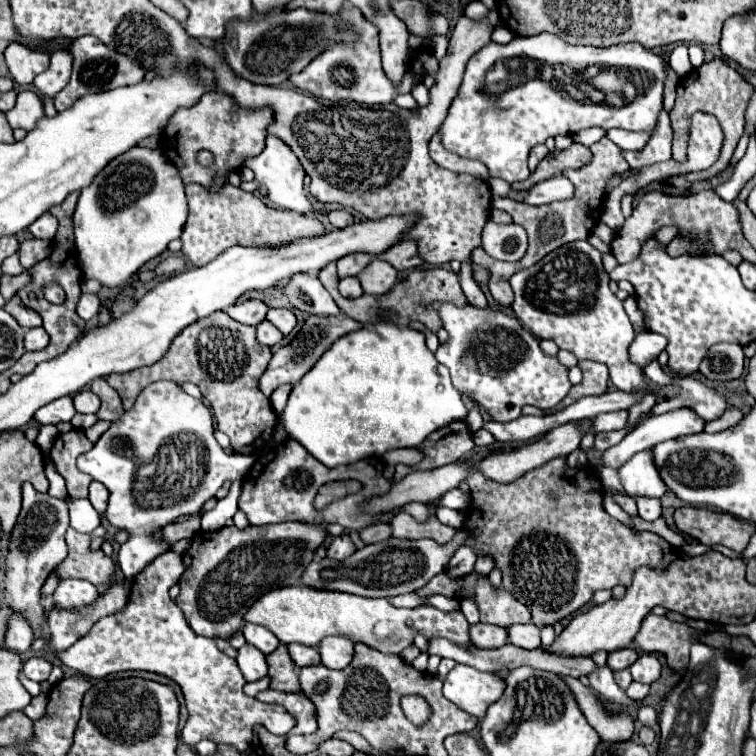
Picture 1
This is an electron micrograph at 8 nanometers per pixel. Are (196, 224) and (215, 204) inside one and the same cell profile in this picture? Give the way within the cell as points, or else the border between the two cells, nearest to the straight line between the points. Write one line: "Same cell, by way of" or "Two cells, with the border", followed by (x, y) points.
Same cell, by way of (205, 210)

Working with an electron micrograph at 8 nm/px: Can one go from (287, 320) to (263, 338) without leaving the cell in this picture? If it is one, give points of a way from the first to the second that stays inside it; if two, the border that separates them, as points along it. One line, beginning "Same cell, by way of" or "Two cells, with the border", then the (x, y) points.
Two cells, with the border (266, 319), (268, 320), (268, 322), (270, 322), (271, 325), (274, 325), (284, 336)

